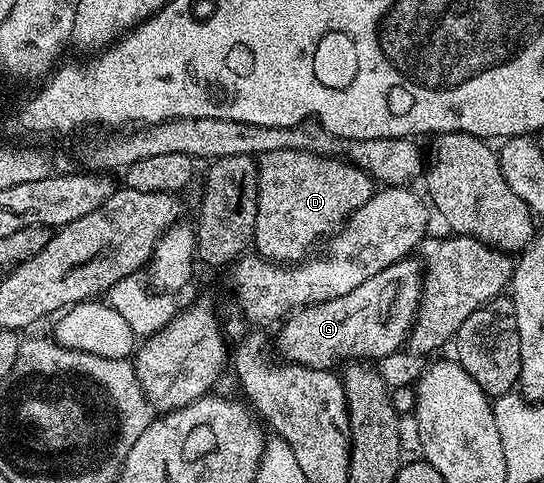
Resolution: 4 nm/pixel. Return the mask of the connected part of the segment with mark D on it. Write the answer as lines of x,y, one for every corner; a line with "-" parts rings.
268,152
257,160
257,213
252,247
256,255
274,262
301,262
316,240
332,237
363,202
375,194
375,181
359,166
337,156
303,158
299,152

